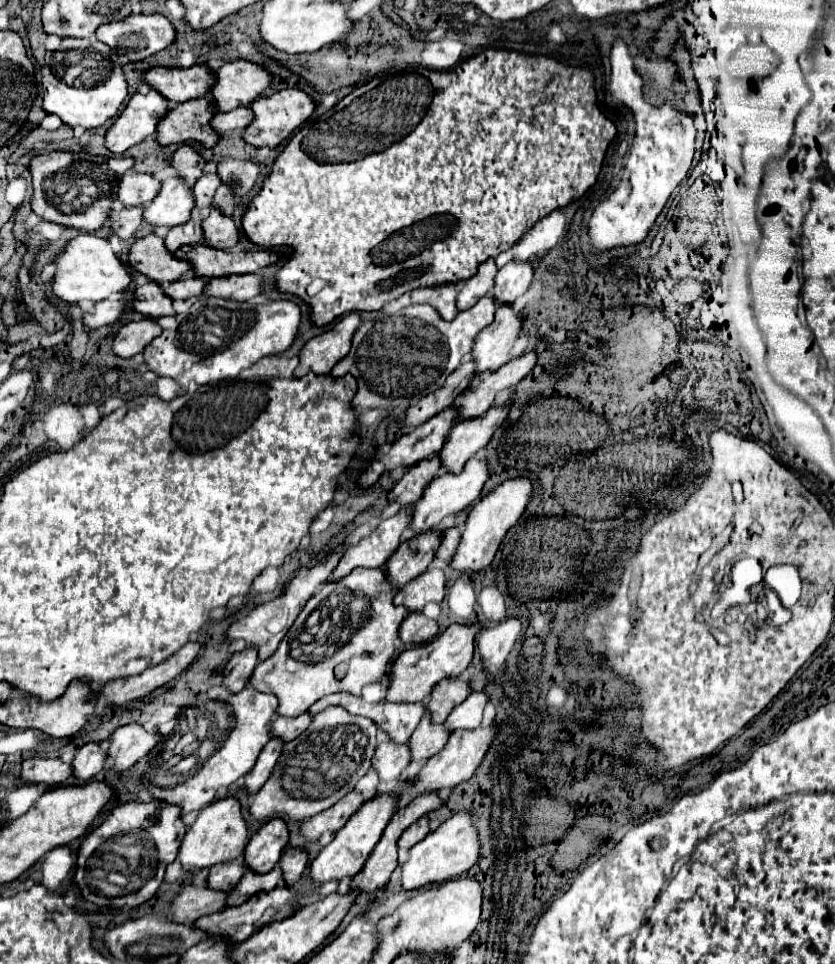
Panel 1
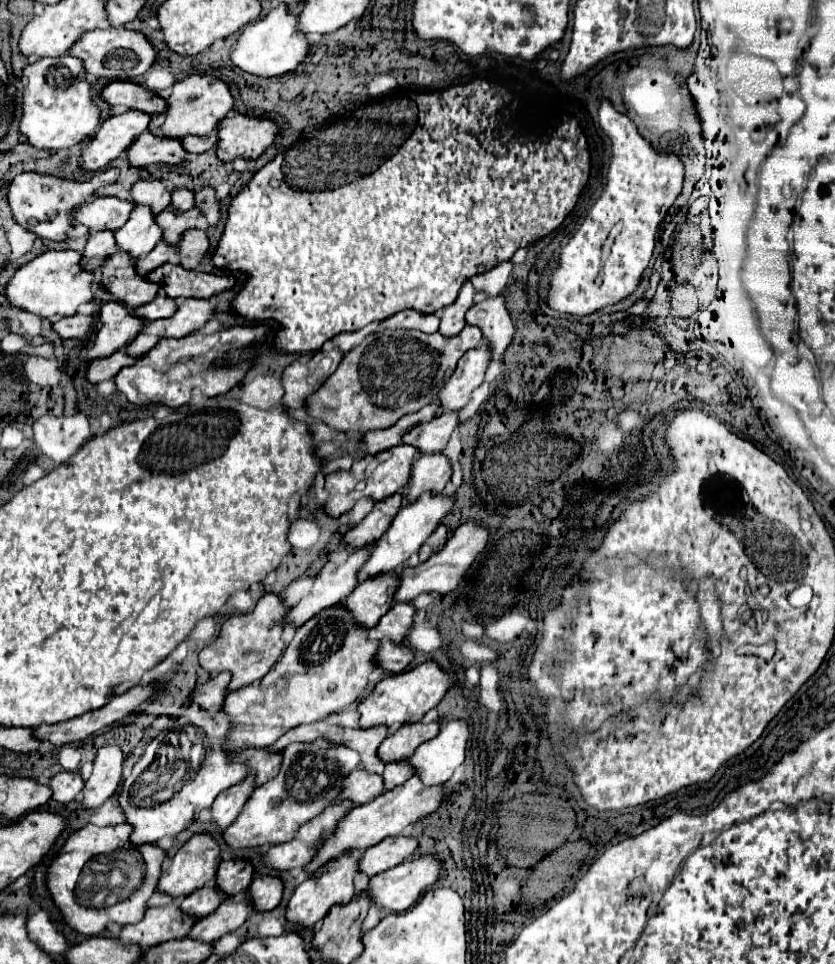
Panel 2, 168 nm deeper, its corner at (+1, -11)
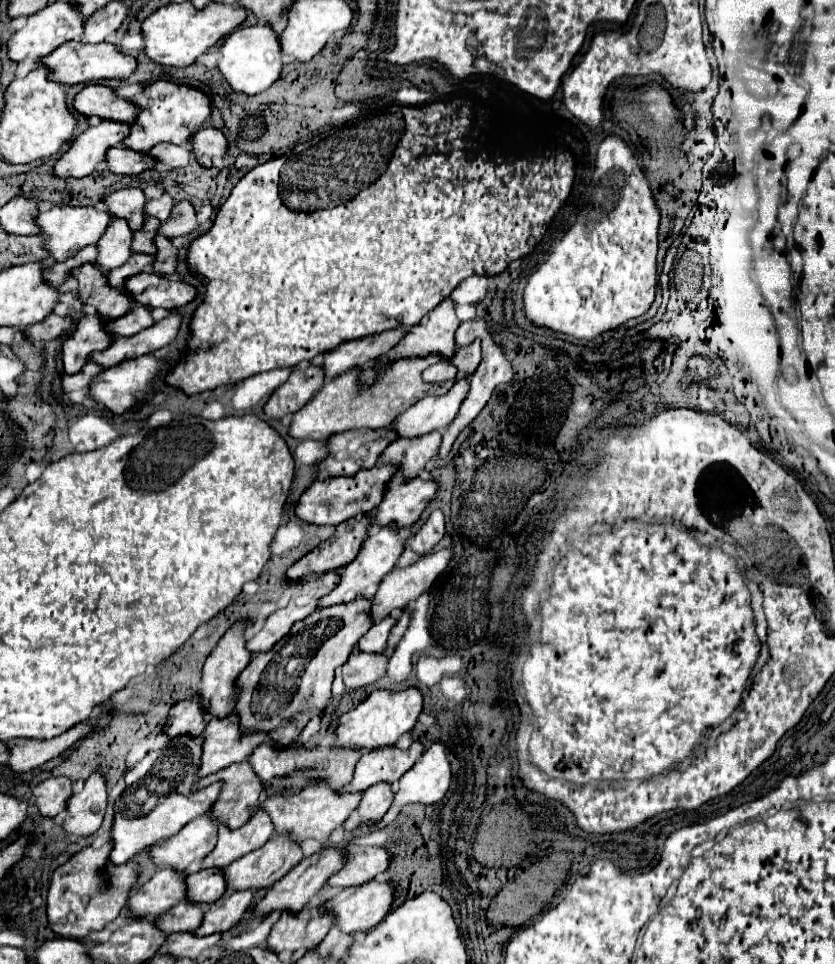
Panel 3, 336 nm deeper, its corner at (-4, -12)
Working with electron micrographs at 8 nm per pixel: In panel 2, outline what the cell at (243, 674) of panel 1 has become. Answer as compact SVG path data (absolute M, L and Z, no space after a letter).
M221 673L215 679L209 679L207 683L195 687L191 691L191 703L205 709L211 717L215 717L221 711L221 703L225 699L225 687L229 685L229 673Z

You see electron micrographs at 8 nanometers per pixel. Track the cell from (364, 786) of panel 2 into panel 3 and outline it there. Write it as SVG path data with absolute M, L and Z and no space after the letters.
M326 784L322 786L310 786L310 788L304 788L300 790L298 794L294 796L270 796L266 798L264 802L260 802L260 808L264 808L274 826L276 826L276 832L292 832L292 836L296 840L308 840L308 838L314 838L318 842L326 840L330 836L330 832L338 826L342 826L342 822L348 820L350 812L354 812L354 808L358 808L358 800L362 800L364 792L354 792L354 794L348 794L348 792L338 792Z

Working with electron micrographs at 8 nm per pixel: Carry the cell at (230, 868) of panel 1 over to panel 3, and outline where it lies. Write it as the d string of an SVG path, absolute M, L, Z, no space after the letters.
M184 900L182 904L170 908L160 920L158 928L166 934L172 932L194 932L202 924L202 914L206 912L204 904L194 904L190 900Z

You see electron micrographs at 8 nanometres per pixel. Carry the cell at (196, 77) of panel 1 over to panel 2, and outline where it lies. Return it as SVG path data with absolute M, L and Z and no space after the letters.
M111 81L109 85L101 89L99 97L111 107L125 105L131 111L143 111L149 115L165 107L165 103L161 103L161 99L157 99L155 93L143 89L137 83L129 83L129 81Z

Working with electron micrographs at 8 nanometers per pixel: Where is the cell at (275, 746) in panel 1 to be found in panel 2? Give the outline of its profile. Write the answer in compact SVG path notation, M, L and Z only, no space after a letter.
M245 777L243 781L239 781L237 785L229 787L227 791L223 791L221 795L217 795L215 803L211 805L211 823L217 825L219 829L229 827L229 823L233 823L233 817L239 815L241 807L245 805L245 801L251 797L253 793L253 779Z

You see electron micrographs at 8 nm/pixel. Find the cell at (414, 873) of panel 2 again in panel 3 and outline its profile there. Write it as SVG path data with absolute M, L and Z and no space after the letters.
M372 880L356 888L346 888L332 900L324 904L322 910L330 910L336 916L336 922L342 932L368 932L378 922L384 920L386 914L390 914L394 900L398 898L398 884L392 880Z

